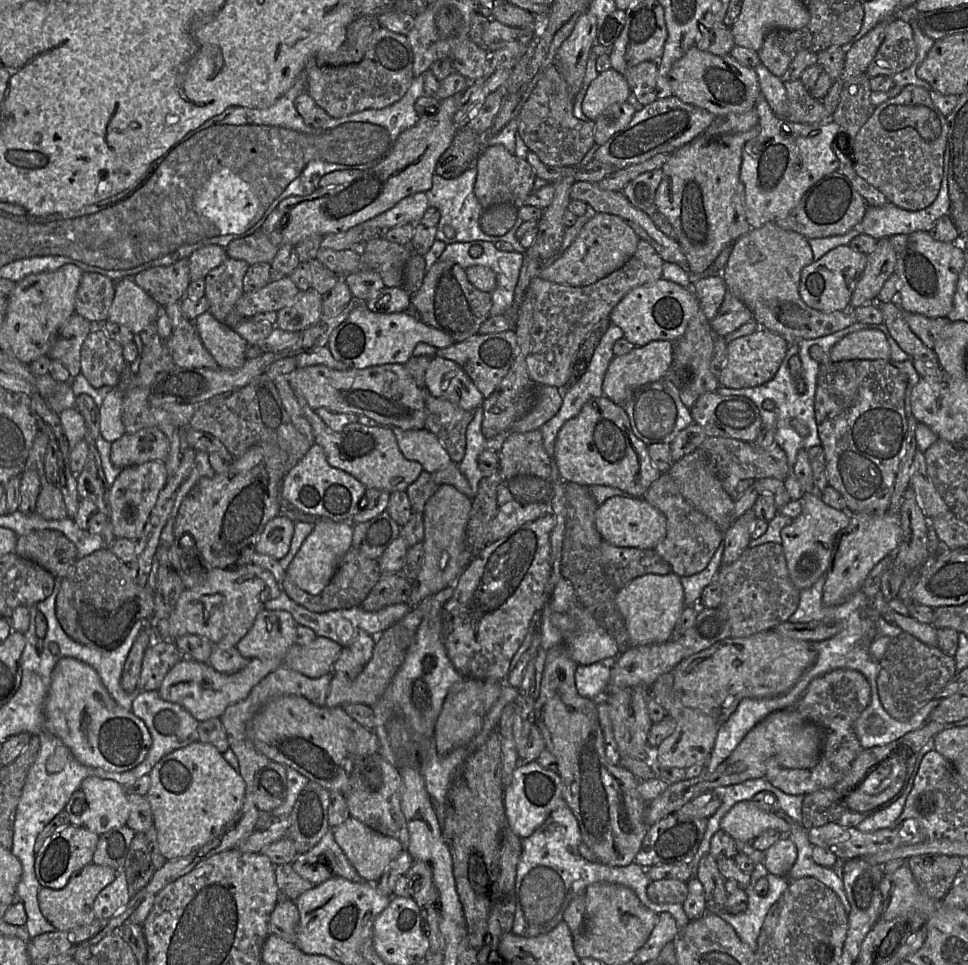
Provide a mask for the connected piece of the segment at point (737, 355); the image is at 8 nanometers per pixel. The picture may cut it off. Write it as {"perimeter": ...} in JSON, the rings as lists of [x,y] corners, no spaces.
{"perimeter":[[[758,329],[737,338],[728,344],[727,359],[718,382],[720,386],[732,389],[760,386],[776,375],[791,343],[783,336],[770,330]]]}

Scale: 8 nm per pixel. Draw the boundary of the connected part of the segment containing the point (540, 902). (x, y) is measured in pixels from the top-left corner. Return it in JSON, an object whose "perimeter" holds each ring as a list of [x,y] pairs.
{"perimeter":[[[564,799],[560,801],[558,807],[550,813],[547,819],[529,837],[521,839],[522,853],[517,864],[515,883],[516,911],[512,933],[523,937],[536,937],[551,931],[563,920],[564,912],[571,900],[580,894],[584,894],[585,889],[593,883],[619,884],[631,889],[640,902],[656,914],[668,912],[675,919],[679,929],[682,929],[690,922],[681,904],[656,904],[648,898],[646,890],[650,879],[646,874],[645,868],[634,861],[624,867],[591,863],[580,855],[578,851],[580,843],[582,843],[582,837],[578,821]]]}

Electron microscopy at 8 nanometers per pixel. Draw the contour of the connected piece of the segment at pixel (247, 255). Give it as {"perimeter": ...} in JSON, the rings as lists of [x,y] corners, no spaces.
{"perimeter":[[[258,229],[248,236],[231,241],[225,250],[229,258],[243,260],[250,266],[258,263],[270,264],[279,247]]]}

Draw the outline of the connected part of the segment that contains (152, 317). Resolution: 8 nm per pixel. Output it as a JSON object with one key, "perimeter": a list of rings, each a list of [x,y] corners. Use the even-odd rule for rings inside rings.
{"perimeter":[[[132,277],[115,283],[115,294],[108,311],[108,320],[129,328],[139,334],[150,323],[155,322],[163,308],[151,298]]]}

